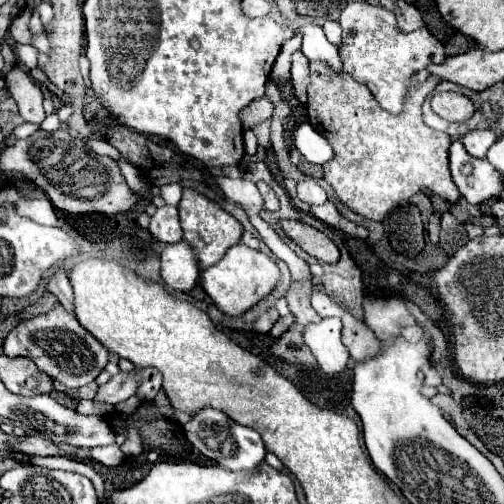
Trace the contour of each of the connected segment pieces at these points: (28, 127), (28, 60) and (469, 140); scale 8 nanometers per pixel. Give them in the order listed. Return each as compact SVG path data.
M24 122L24 124L16 124L14 130L12 130L12 136L16 136L16 138L28 138L28 136L34 134L38 128L40 128L38 124L28 124L28 122Z
M14 44L14 52L18 56L18 60L26 66L26 68L36 68L38 66L38 50L30 44Z
M474 130L474 132L468 132L466 136L462 136L460 140L470 156L486 158L486 150L498 140L498 136L490 130Z

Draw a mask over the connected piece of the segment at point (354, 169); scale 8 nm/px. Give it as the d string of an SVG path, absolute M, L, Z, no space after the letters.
M310 62L308 118L334 150L332 162L322 166L324 180L332 184L348 208L382 222L394 206L406 202L422 188L432 190L452 204L458 202L460 192L452 182L448 166L448 146L452 138L422 122L422 102L438 82L440 78L428 76L426 82L408 90L400 114L388 114L376 104L368 86L356 82L346 72L334 74L324 62Z

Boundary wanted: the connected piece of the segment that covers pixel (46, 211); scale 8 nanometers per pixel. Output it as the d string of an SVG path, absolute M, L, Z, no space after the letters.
M42 198L42 200L18 200L18 202L14 202L14 206L16 206L16 212L20 214L20 216L28 216L28 218L32 218L34 222L40 222L40 224L56 224L58 222L58 218L56 218L56 212L54 212L54 208L52 208L52 204L48 202L48 198Z

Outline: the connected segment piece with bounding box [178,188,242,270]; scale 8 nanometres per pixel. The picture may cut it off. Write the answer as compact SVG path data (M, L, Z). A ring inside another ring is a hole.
M190 188L184 190L182 200L178 204L178 214L180 214L184 240L188 244L192 244L196 260L200 262L200 270L206 270L208 266L216 264L230 246L240 242L240 236L242 236L240 222L234 216L230 216L228 212L224 212L218 204L214 204L208 198L204 198L202 194L198 194L196 190L190 190Z

